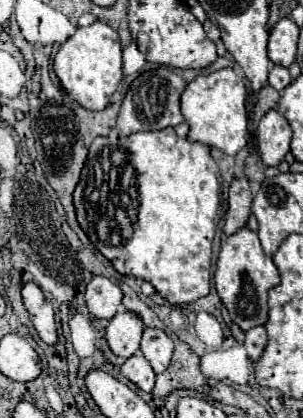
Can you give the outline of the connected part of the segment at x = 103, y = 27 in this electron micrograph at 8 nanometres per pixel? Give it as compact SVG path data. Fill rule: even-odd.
M104 21L76 27L76 33L54 55L54 73L68 95L88 111L102 111L122 81L122 45L118 33Z

